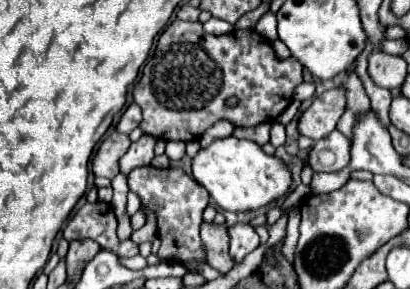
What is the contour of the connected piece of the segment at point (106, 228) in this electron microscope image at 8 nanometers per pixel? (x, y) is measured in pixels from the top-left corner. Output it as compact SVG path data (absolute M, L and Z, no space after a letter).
M95 202L95 204L83 204L77 210L77 214L67 222L63 230L63 238L69 242L91 238L101 248L109 248L117 256L139 254L137 244L131 240L119 242L115 230L117 230L117 218L113 206L107 202Z

